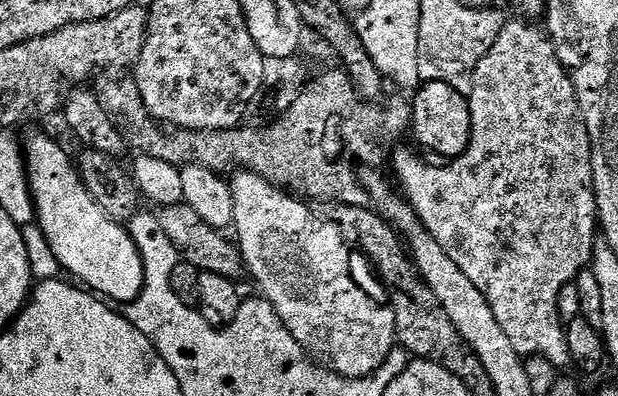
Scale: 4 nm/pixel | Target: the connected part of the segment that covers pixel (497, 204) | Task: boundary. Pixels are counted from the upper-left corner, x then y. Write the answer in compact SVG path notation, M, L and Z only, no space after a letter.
M518 21L522 23L510 23L507 22L503 26L502 31L498 34L498 40L494 48L484 57L484 61L480 61L480 65L476 69L474 74L474 90L472 92L472 119L476 126L472 131L472 138L470 140L470 148L463 153L463 155L457 156L453 160L454 163L451 167L433 167L430 163L425 163L416 152L410 147L402 147L394 155L394 171L398 174L398 179L402 182L401 190L404 192L405 198L408 200L411 207L414 208L415 213L418 214L418 219L425 224L426 228L436 237L436 241L442 246L444 251L448 253L448 257L452 257L452 261L456 261L456 265L460 265L460 269L464 269L464 275L472 281L472 285L476 285L476 289L480 289L480 293L484 293L484 297L488 301L488 305L492 305L492 313L496 313L496 321L500 321L500 329L504 329L504 333L508 333L508 341L512 341L512 345L518 351L518 354L523 357L529 357L531 355L543 355L544 358L550 362L553 367L559 369L565 369L566 366L571 366L572 356L570 354L570 341L568 338L567 328L564 326L564 320L562 312L560 310L560 300L562 297L562 290L575 282L591 266L594 258L594 252L596 250L596 244L598 237L600 238L600 220L598 218L598 198L594 192L594 161L592 153L592 145L590 144L590 134L588 133L588 125L586 124L586 117L583 115L580 105L578 104L578 98L576 97L576 89L574 88L574 82L570 80L570 72L566 70L566 66L560 61L560 57L556 53L554 48L553 38L545 30L542 31L538 25L531 25L526 21Z

